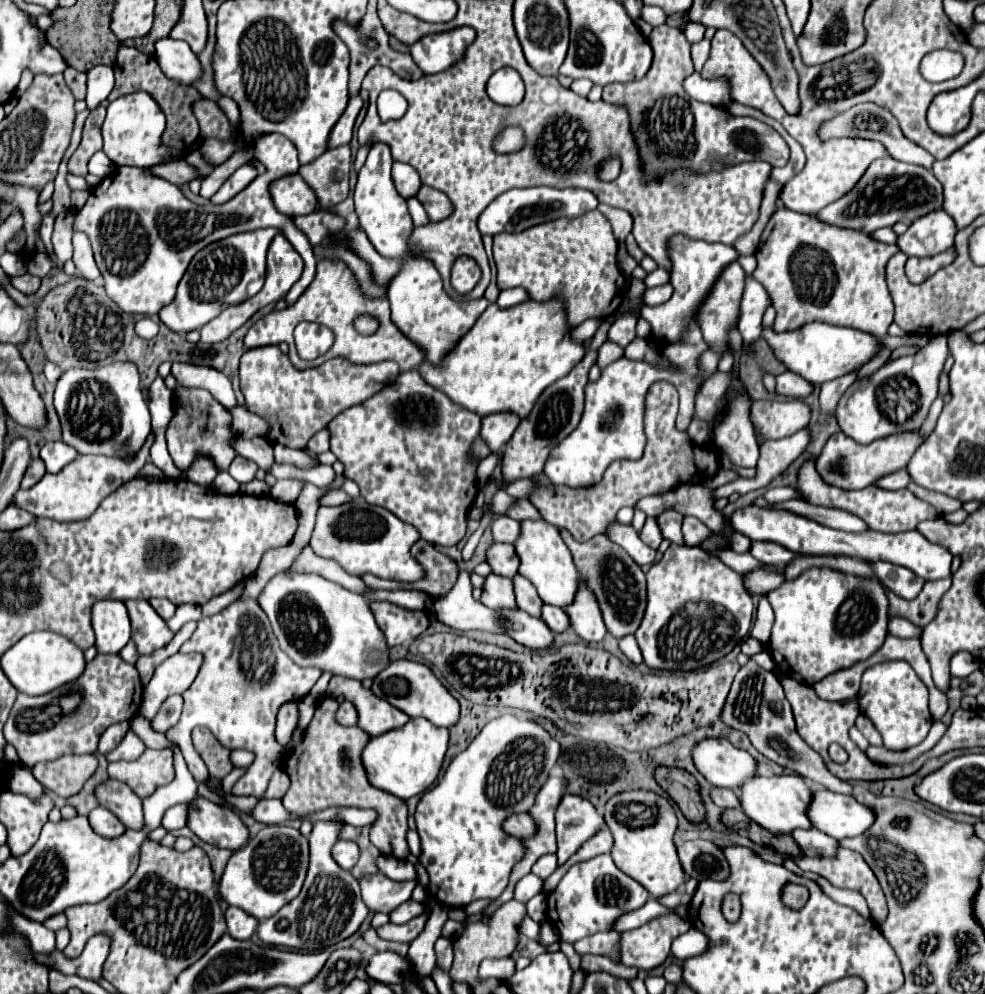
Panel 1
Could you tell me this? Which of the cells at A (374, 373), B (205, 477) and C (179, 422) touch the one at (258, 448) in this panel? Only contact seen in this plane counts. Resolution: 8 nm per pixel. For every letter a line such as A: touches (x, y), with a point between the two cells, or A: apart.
A: touches (266, 440)
B: apart
C: touches (230, 446)

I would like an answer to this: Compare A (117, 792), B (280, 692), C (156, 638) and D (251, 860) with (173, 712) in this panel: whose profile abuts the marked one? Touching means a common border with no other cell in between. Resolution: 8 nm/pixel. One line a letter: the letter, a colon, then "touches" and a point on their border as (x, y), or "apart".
A: apart
B: touches (180, 714)
C: apart
D: apart

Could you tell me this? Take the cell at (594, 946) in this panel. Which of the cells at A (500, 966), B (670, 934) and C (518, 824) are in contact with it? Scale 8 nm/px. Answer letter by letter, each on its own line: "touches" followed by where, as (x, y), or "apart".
A: apart
B: touches (620, 947)
C: apart

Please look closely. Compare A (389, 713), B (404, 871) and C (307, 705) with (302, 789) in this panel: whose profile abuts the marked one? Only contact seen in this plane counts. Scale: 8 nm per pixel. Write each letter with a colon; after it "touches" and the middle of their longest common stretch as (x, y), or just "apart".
A: touches (364, 730)
B: touches (394, 856)
C: touches (313, 715)

